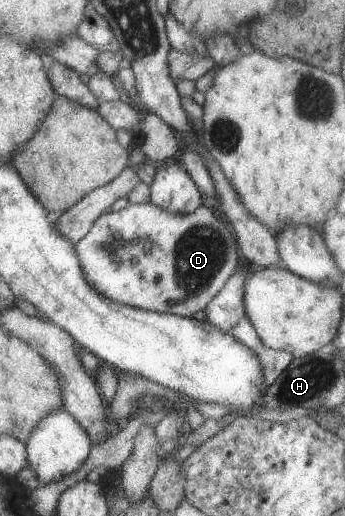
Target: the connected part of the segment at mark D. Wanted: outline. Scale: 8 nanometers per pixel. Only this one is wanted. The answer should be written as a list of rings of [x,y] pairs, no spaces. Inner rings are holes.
[[[151,201],[147,204],[128,204],[123,210],[101,214],[91,230],[74,245],[87,282],[99,294],[113,302],[139,310],[152,310],[180,317],[193,317],[207,308],[207,304],[233,276],[239,266],[240,256],[238,240],[232,226],[219,220],[212,209],[201,205],[193,214],[171,214]]]

